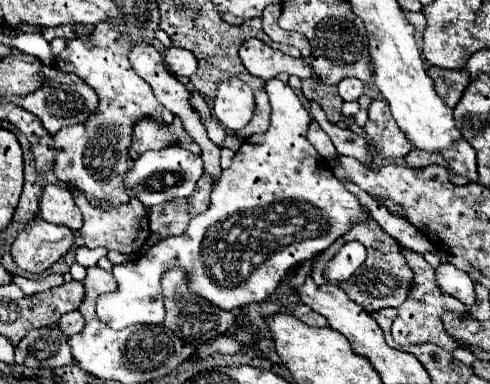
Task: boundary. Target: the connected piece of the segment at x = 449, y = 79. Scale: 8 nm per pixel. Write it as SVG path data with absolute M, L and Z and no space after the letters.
M428 67L428 77L434 81L436 93L442 97L442 101L454 109L456 103L460 101L464 89L470 83L470 73L466 69L442 69L442 67Z

